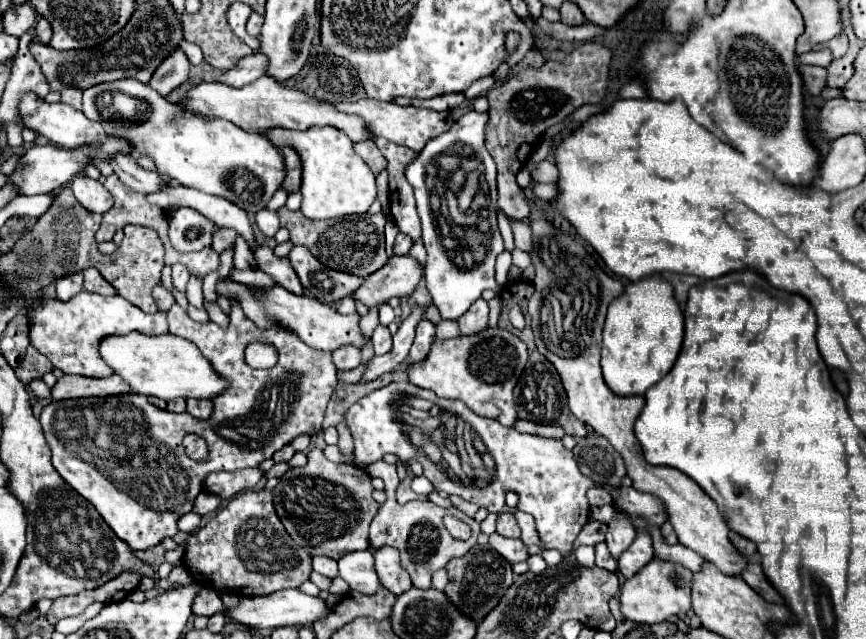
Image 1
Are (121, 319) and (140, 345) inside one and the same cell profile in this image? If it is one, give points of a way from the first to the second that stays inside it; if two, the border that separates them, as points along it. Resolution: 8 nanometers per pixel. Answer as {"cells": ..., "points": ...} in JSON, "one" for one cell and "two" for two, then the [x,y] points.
{"cells":"two","points":[[103,341],[106,337],[128,335],[128,333],[133,332],[143,333],[147,336],[160,336],[166,334]]}

